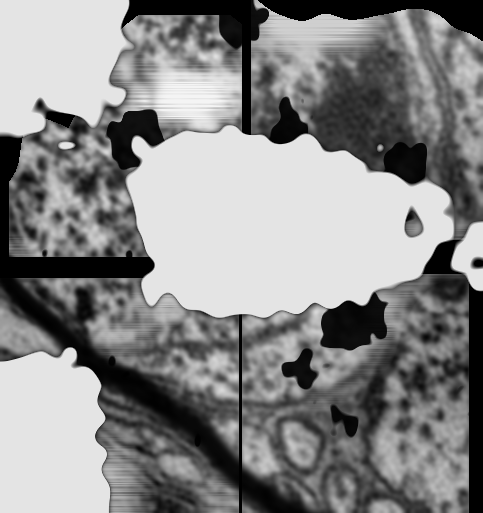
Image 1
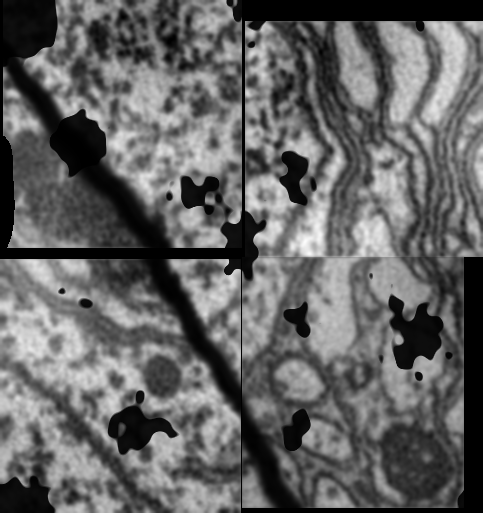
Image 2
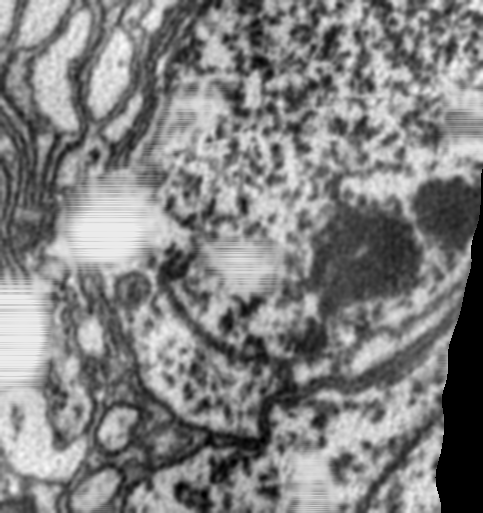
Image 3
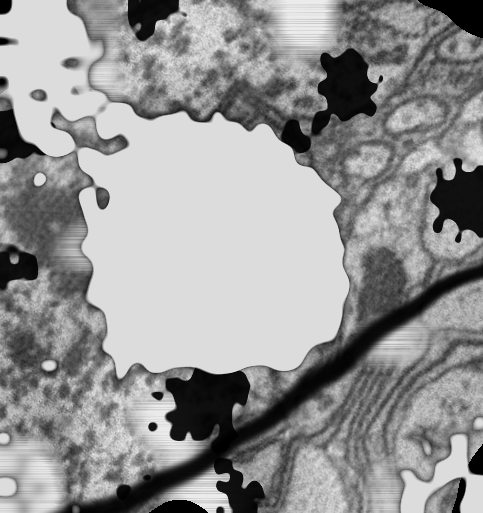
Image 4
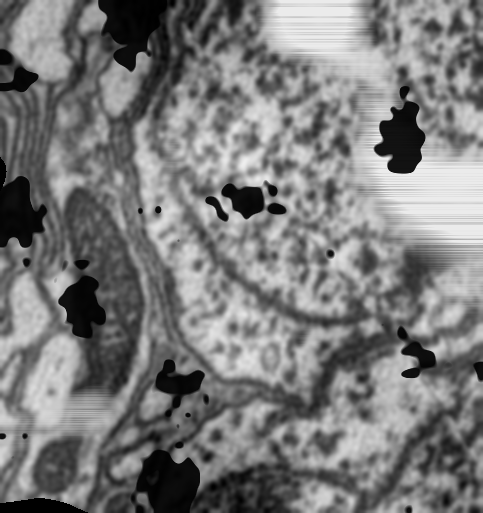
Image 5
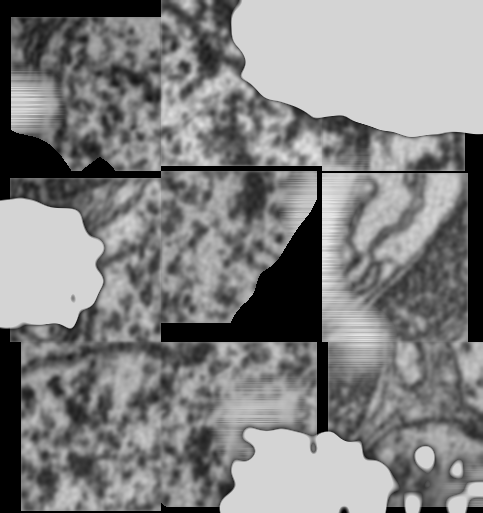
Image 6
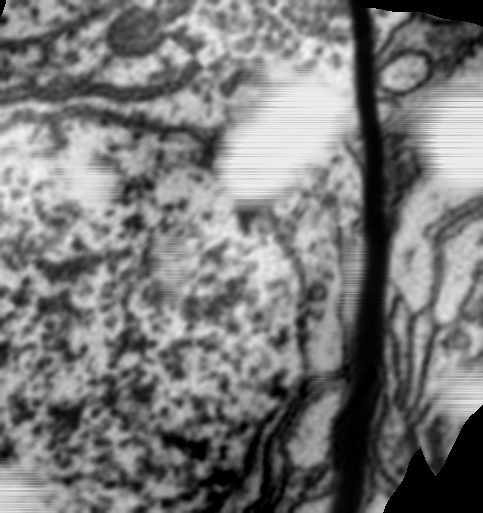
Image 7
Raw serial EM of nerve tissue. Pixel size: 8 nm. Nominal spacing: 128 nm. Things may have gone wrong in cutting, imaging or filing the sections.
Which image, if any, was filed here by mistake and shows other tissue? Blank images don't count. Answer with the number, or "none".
none

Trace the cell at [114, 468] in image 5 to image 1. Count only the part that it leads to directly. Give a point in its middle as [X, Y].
[341, 488]

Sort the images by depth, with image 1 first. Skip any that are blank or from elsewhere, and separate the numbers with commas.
1, 2, 3, 4, 5, 6, 7

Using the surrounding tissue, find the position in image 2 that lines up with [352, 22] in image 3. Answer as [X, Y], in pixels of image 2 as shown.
[110, 7]

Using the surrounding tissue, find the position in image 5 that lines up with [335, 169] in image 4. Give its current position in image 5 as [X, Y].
[188, 365]

